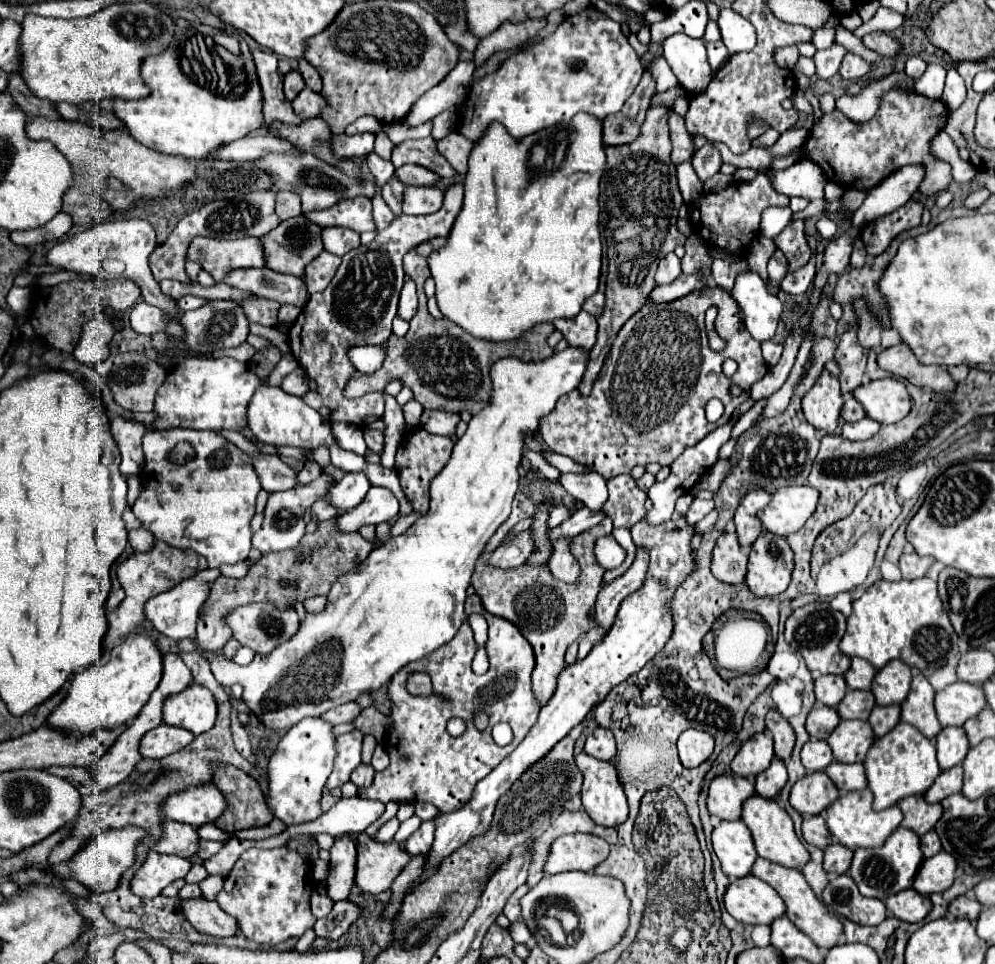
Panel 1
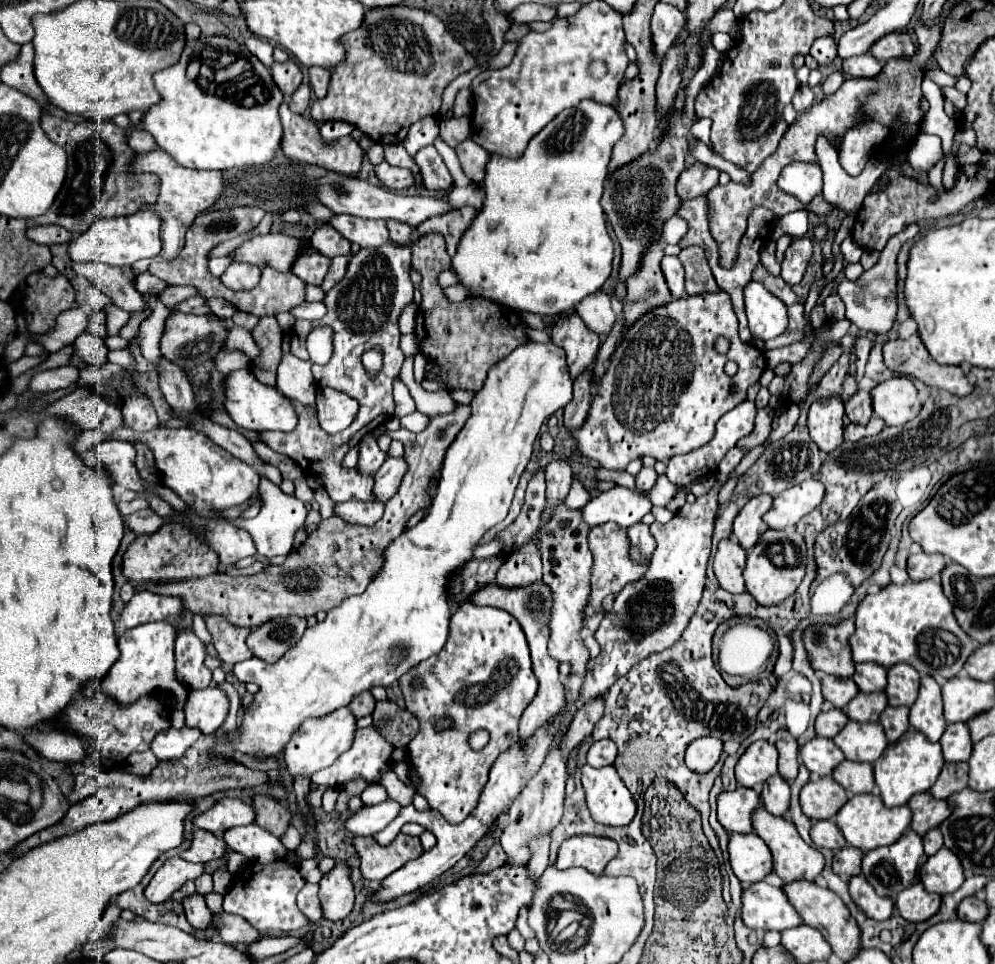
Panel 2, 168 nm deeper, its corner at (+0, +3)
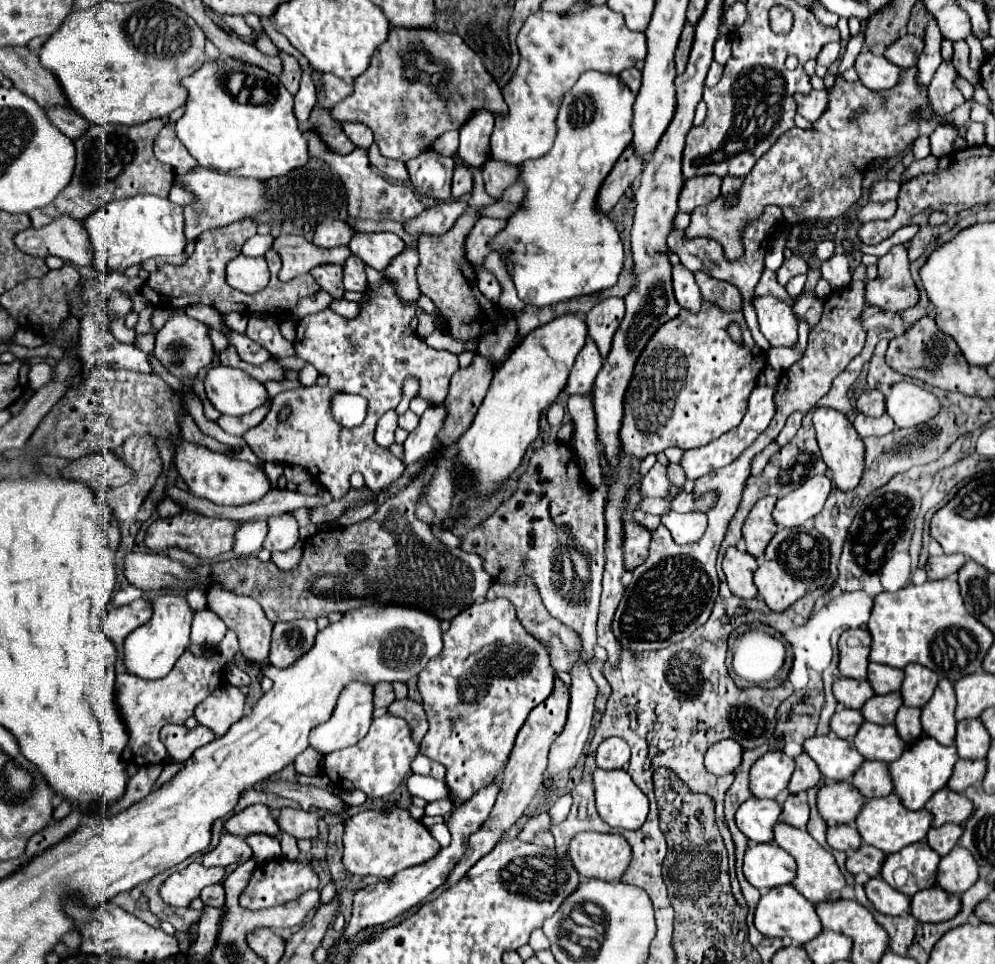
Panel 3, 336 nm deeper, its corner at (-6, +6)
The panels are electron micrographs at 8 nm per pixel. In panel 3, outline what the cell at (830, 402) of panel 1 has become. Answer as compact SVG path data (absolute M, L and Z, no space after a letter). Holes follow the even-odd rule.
M816 407L814 409L814 427L816 427L816 437L818 445L824 457L824 463L828 469L834 473L834 483L842 491L850 491L858 485L862 469L864 469L864 443L858 437L854 425L848 421L844 413L836 413L834 409L828 407Z

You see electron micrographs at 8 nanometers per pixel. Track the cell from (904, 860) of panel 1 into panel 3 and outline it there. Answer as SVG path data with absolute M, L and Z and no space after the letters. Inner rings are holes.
M918 841L916 845L908 845L908 847L900 849L900 853L888 855L884 859L880 875L892 889L900 889L900 893L912 897L916 891L936 885L938 863L940 863L940 855L934 849L930 849L930 845L926 841ZM900 867L908 869L908 873L910 873L908 883L902 887L898 887L894 881L894 871Z

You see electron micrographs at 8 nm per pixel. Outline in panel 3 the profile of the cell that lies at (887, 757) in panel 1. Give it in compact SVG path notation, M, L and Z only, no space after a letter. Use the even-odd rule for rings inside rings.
M924 735L920 737L920 741L916 741L916 745L908 745L908 749L902 753L900 759L892 761L892 765L888 765L890 769L890 777L894 783L894 793L900 797L902 805L906 809L922 809L924 803L942 787L946 787L950 775L952 775L952 767L958 761L958 753L956 747L944 747L940 745L936 739Z

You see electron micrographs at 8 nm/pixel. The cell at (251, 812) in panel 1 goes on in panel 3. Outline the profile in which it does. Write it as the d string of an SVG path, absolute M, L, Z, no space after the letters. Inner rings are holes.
M284 807L280 809L280 817L276 819L280 831L296 837L296 839L314 839L318 835L318 811L304 811L304 809L292 809Z

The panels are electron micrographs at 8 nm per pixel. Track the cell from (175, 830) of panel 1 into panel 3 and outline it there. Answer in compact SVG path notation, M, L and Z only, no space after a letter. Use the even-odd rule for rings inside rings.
M222 833L220 843L212 851L204 853L202 863L206 867L216 867L216 865L226 867L226 865L232 865L232 863L242 863L250 857L252 857L252 849L246 845L244 839L230 835L230 833Z

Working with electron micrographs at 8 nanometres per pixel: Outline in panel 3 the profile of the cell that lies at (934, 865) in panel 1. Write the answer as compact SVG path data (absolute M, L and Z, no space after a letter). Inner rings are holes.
M956 845L940 859L936 881L948 893L964 893L978 879L978 863L968 849Z

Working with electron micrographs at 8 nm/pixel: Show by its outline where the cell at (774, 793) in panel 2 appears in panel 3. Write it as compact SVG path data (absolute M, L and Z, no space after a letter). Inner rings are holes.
M788 795L788 799L782 803L782 815L780 819L794 827L804 827L808 821L808 803L800 795Z

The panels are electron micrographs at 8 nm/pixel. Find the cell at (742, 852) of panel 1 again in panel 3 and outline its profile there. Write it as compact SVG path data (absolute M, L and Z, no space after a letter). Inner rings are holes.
M750 843L744 853L744 877L760 893L766 889L792 883L796 875L796 861L776 843Z

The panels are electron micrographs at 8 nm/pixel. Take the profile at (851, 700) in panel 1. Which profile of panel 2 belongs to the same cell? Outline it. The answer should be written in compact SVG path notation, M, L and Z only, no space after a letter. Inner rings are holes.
M884 692L874 694L858 694L846 708L850 720L856 722L878 722L882 710L888 706L888 696Z

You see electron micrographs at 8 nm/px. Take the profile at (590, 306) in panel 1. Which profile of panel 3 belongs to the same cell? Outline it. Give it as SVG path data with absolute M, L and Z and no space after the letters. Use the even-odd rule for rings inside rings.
M610 297L600 301L594 309L586 313L586 325L588 325L588 335L594 339L596 347L600 349L600 355L606 357L610 353L612 337L624 317L624 299Z

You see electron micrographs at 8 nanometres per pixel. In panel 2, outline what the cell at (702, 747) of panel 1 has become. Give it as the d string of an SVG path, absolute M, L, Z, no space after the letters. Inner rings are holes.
M704 736L694 742L690 742L686 750L686 766L698 774L710 772L722 754L722 740Z

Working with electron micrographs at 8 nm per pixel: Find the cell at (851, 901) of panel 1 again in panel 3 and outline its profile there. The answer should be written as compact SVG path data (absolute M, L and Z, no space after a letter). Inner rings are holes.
M880 877L870 879L864 887L874 909L884 915L904 915L910 909L910 899L906 901L904 893L890 889L890 885L884 883Z

